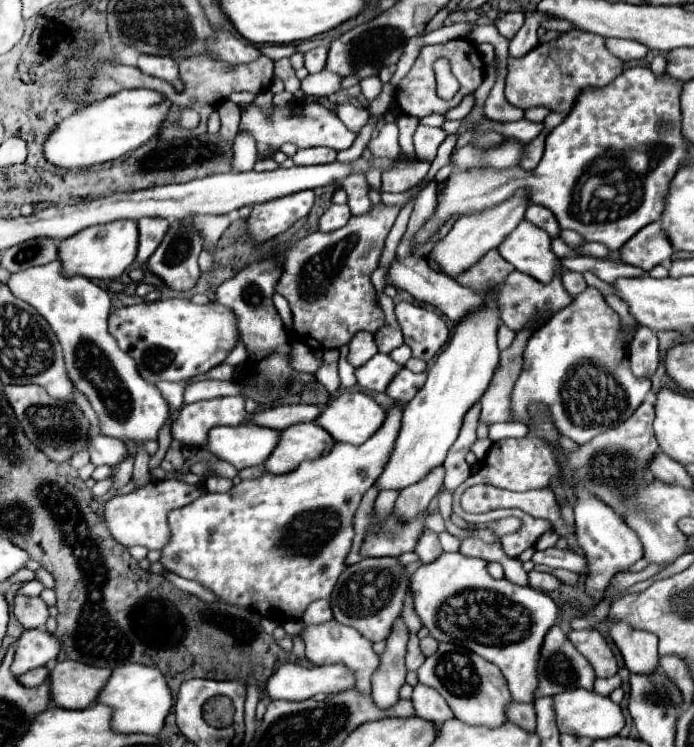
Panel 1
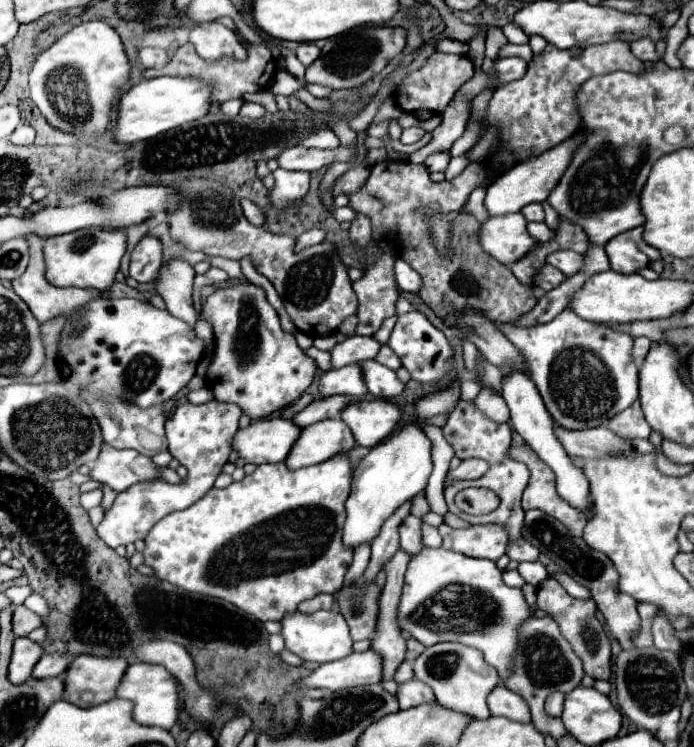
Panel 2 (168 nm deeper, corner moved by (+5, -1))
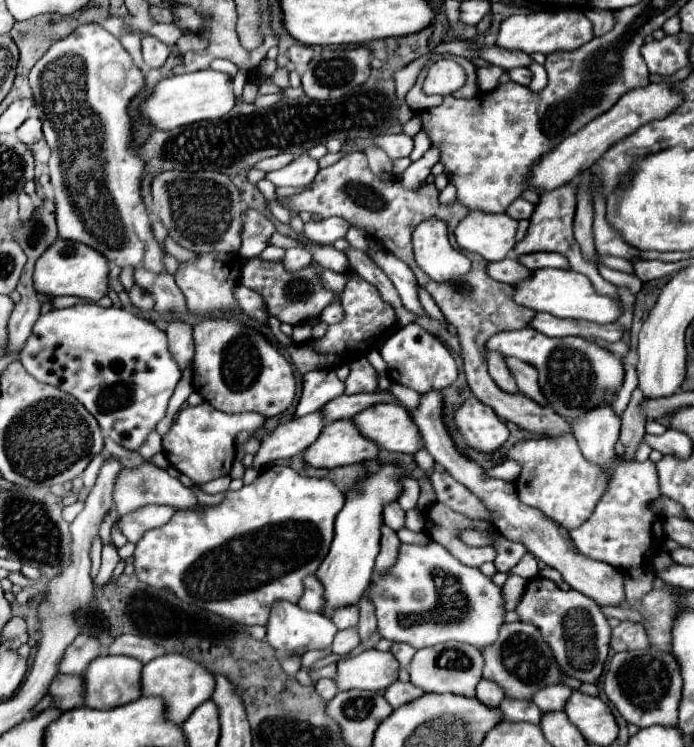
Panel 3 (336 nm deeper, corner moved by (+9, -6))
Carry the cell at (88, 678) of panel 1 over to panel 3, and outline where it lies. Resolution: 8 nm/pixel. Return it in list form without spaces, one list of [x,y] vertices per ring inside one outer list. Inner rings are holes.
[[[98,656],[96,660],[90,662],[90,668],[84,672],[86,706],[108,710],[108,708],[116,708],[132,700],[138,700],[142,694],[140,672],[142,672],[142,662],[132,656]]]

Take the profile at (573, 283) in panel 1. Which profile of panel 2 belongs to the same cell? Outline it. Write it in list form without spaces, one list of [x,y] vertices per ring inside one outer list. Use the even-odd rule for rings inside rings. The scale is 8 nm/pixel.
[[[544,265],[544,269],[540,271],[540,277],[536,277],[536,287],[540,287],[542,291],[552,291],[564,279],[566,279],[566,275],[560,273],[560,269],[556,269],[552,265]]]

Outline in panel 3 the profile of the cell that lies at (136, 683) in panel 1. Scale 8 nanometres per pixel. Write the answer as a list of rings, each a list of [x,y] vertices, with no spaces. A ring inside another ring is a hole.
[[[168,652],[168,654],[144,664],[144,668],[142,668],[142,694],[144,696],[162,696],[164,702],[168,704],[168,720],[176,722],[176,724],[182,724],[200,704],[210,700],[214,694],[214,688],[216,688],[214,674],[184,654]]]

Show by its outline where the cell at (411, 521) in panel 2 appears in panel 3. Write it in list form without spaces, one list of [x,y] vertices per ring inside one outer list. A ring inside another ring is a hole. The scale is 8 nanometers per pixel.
[[[390,502],[384,506],[384,512],[382,512],[382,518],[384,522],[392,528],[392,530],[400,530],[404,526],[404,510],[400,508],[398,502]]]

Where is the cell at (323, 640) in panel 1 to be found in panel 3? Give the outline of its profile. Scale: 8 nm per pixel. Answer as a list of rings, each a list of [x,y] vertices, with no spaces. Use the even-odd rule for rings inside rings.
[[[278,600],[272,606],[270,620],[266,624],[266,640],[278,652],[292,652],[296,648],[308,648],[308,650],[326,648],[326,646],[332,644],[336,632],[338,632],[338,628],[324,614],[320,614],[320,612],[306,612],[298,604],[292,604],[292,602],[286,602],[286,600]]]

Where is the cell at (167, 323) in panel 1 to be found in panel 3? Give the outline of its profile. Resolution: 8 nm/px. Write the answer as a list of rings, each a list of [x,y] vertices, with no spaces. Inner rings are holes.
[[[88,302],[88,304],[76,304],[76,306],[60,308],[60,310],[50,310],[50,312],[46,312],[46,314],[40,314],[40,318],[36,320],[36,324],[34,324],[34,328],[32,328],[32,334],[30,334],[30,338],[26,340],[26,346],[22,348],[22,352],[20,352],[18,358],[20,358],[22,366],[28,370],[28,374],[32,374],[36,380],[46,382],[46,384],[52,384],[52,386],[58,386],[60,390],[64,390],[64,392],[72,394],[74,398],[78,398],[78,400],[88,408],[88,412],[98,420],[104,436],[110,436],[114,442],[118,442],[120,446],[124,446],[124,448],[128,448],[128,450],[138,450],[138,448],[146,442],[148,434],[156,428],[156,424],[166,416],[168,400],[170,400],[170,396],[172,396],[172,392],[174,392],[174,388],[176,388],[176,384],[178,384],[178,380],[180,380],[180,368],[178,368],[176,362],[172,360],[172,354],[168,354],[166,334],[164,334],[162,330],[158,330],[156,324],[140,318],[140,316],[134,314],[134,312],[128,312],[128,310],[122,310],[122,308],[114,308],[114,306],[112,306],[112,308],[102,308],[102,306],[92,304],[92,302]]]

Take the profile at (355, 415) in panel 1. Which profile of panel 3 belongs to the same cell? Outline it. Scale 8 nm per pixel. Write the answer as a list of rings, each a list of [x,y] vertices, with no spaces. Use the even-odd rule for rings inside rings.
[[[376,404],[376,406],[370,406],[370,408],[362,410],[352,420],[362,430],[362,434],[366,438],[376,440],[376,444],[382,446],[384,450],[416,454],[424,446],[424,442],[420,438],[420,430],[418,430],[418,426],[414,424],[412,416],[410,416],[410,412],[404,406],[398,406],[398,404]]]

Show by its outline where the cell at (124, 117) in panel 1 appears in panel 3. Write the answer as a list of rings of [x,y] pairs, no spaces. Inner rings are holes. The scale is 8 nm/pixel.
[[[200,70],[192,74],[180,74],[180,76],[170,76],[154,88],[152,96],[142,104],[142,116],[150,120],[156,128],[160,130],[172,130],[178,126],[186,126],[192,122],[200,120],[214,120],[222,118],[228,114],[234,104],[236,96],[232,90],[232,76],[224,72],[214,72],[214,70]]]

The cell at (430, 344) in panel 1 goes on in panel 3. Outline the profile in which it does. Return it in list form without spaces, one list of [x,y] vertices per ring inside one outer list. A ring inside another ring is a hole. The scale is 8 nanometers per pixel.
[[[416,322],[402,326],[394,334],[390,334],[390,338],[380,346],[380,354],[388,364],[386,372],[390,380],[404,384],[416,390],[418,394],[424,394],[428,390],[444,390],[456,380],[456,374],[458,374],[456,360],[452,358],[450,350],[436,336],[426,332]]]

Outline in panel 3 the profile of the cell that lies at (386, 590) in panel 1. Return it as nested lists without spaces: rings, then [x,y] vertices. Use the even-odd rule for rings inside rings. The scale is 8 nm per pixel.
[[[348,628],[348,630],[342,630],[342,632],[336,634],[336,638],[332,642],[332,652],[338,654],[338,656],[342,656],[342,654],[352,652],[358,644],[360,644],[358,630],[356,628]]]

